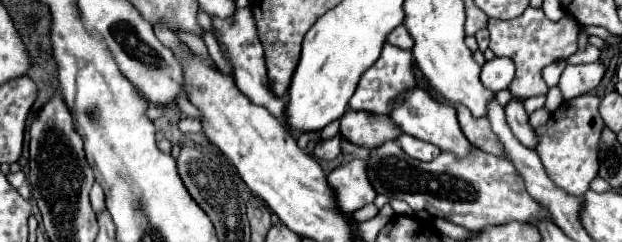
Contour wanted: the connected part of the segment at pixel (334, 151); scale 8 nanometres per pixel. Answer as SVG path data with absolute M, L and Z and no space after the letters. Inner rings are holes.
M337 133L333 139L321 139L317 145L315 145L315 149L313 149L313 155L317 157L317 159L327 159L327 161L331 161L331 159L335 159L337 155L339 155L339 151L341 151L341 135Z

